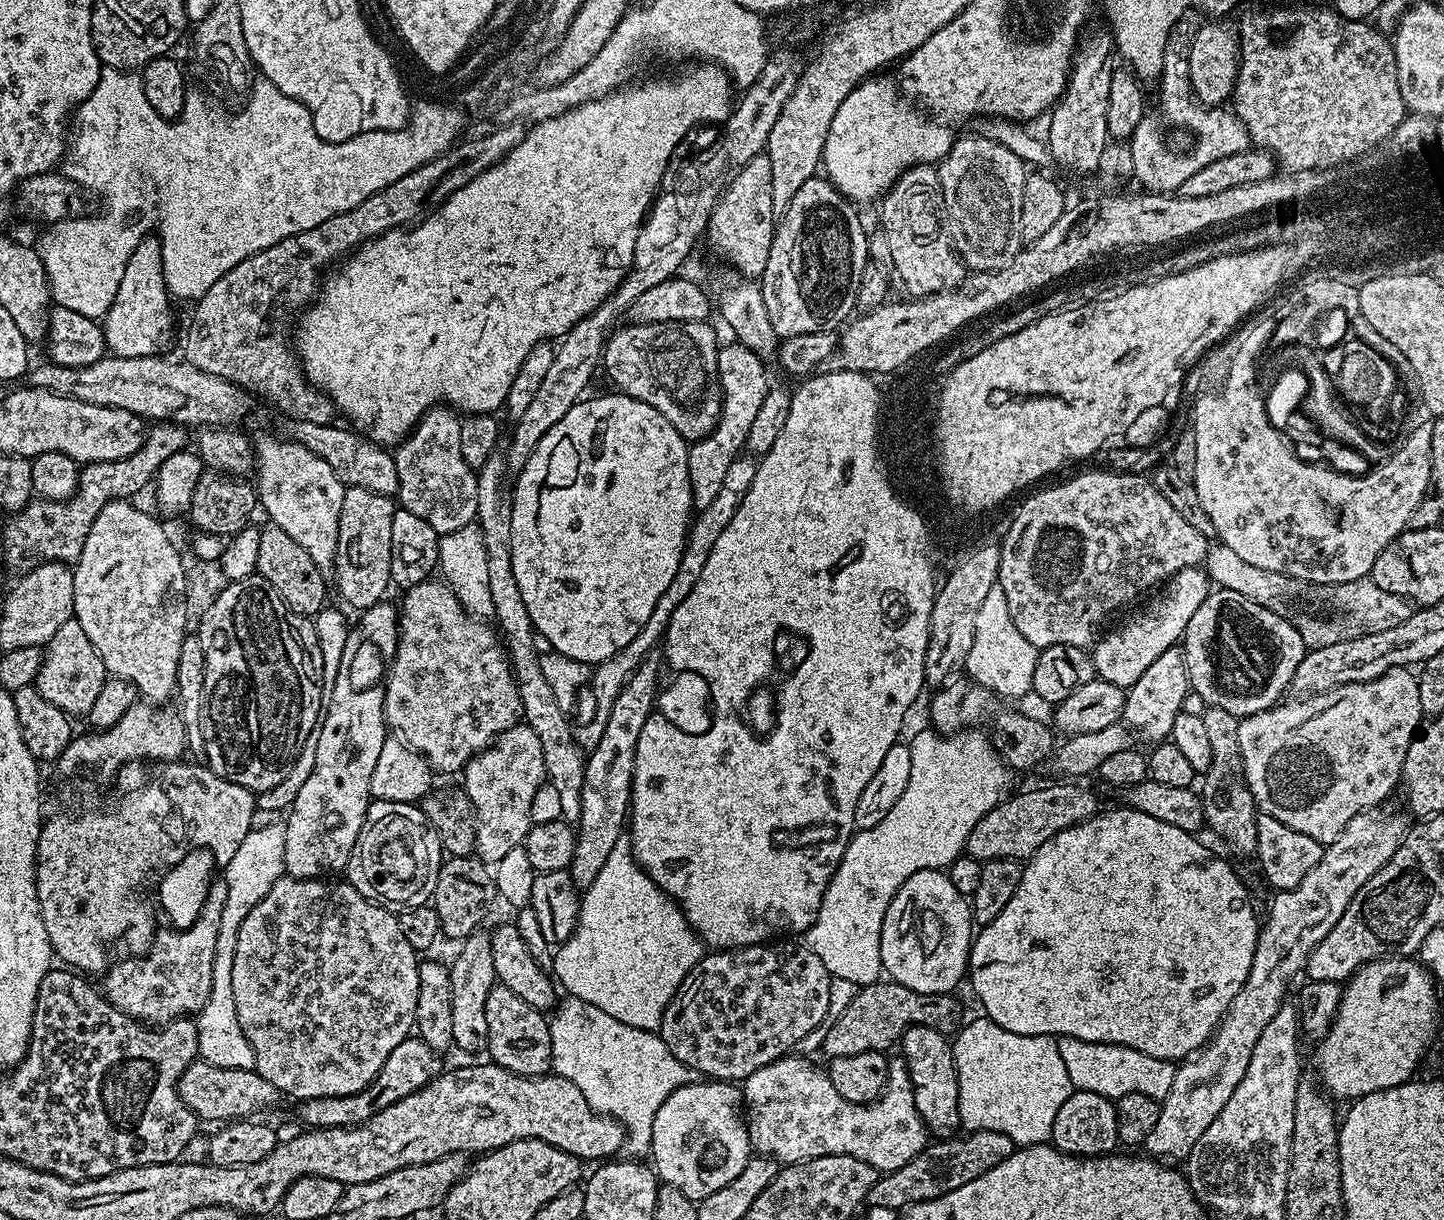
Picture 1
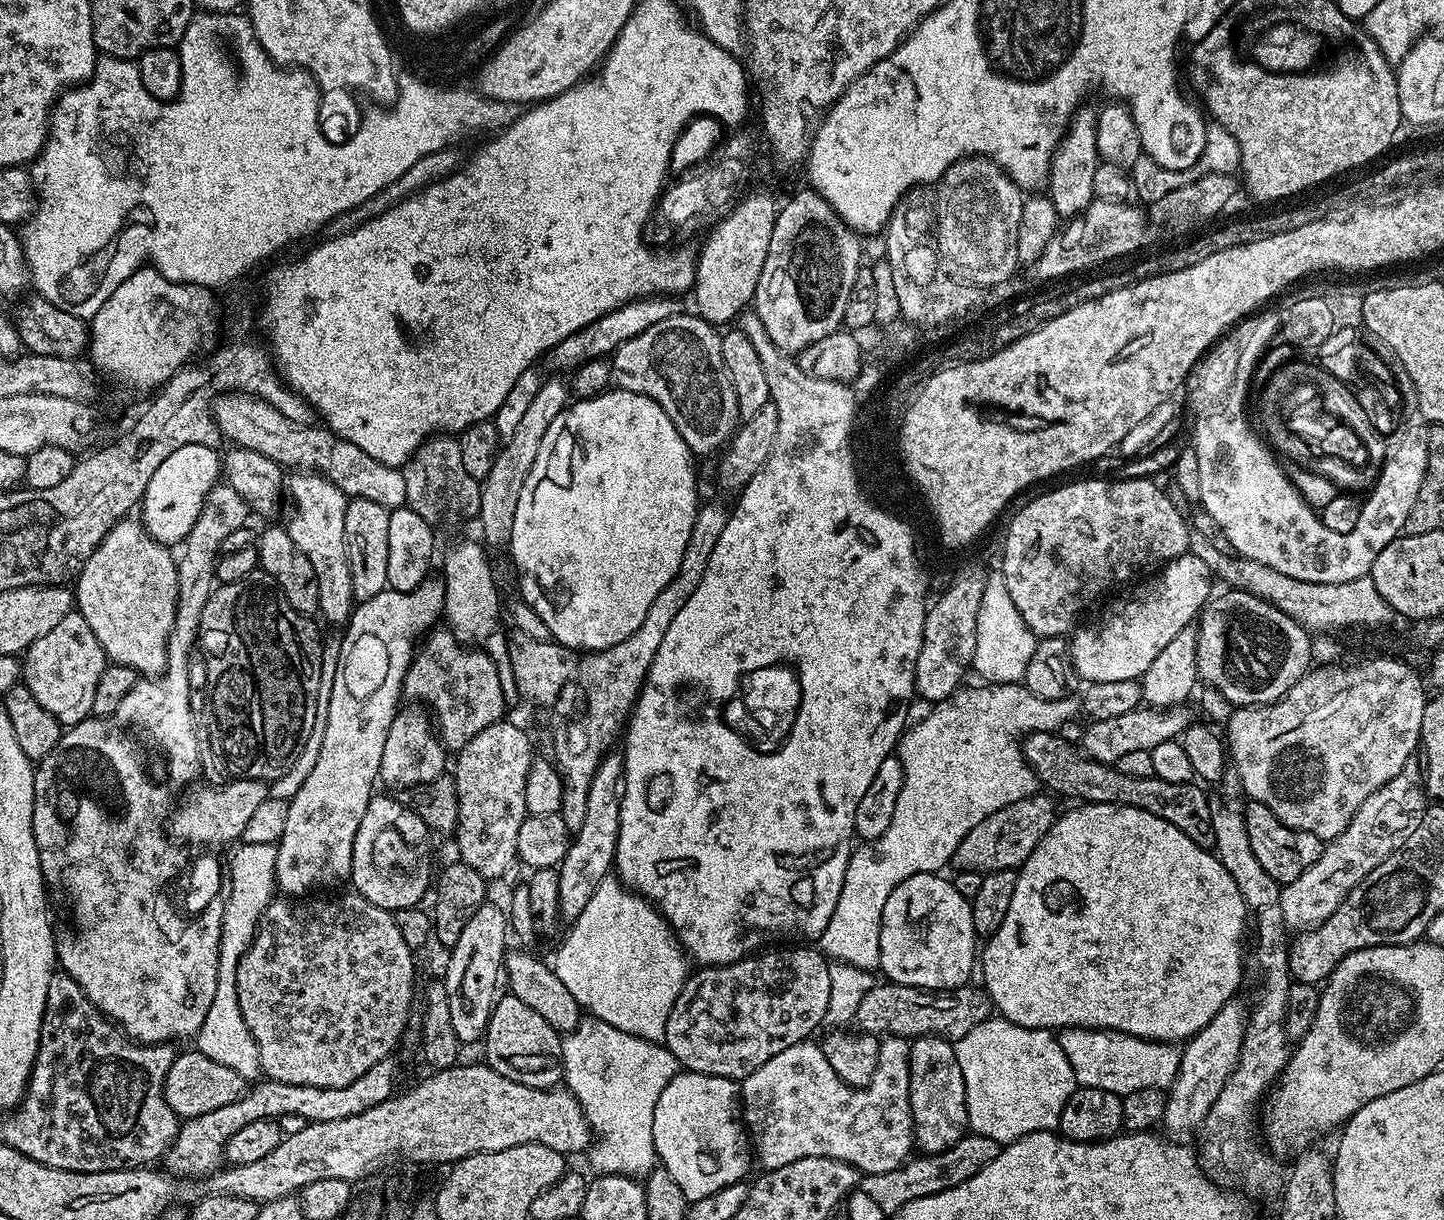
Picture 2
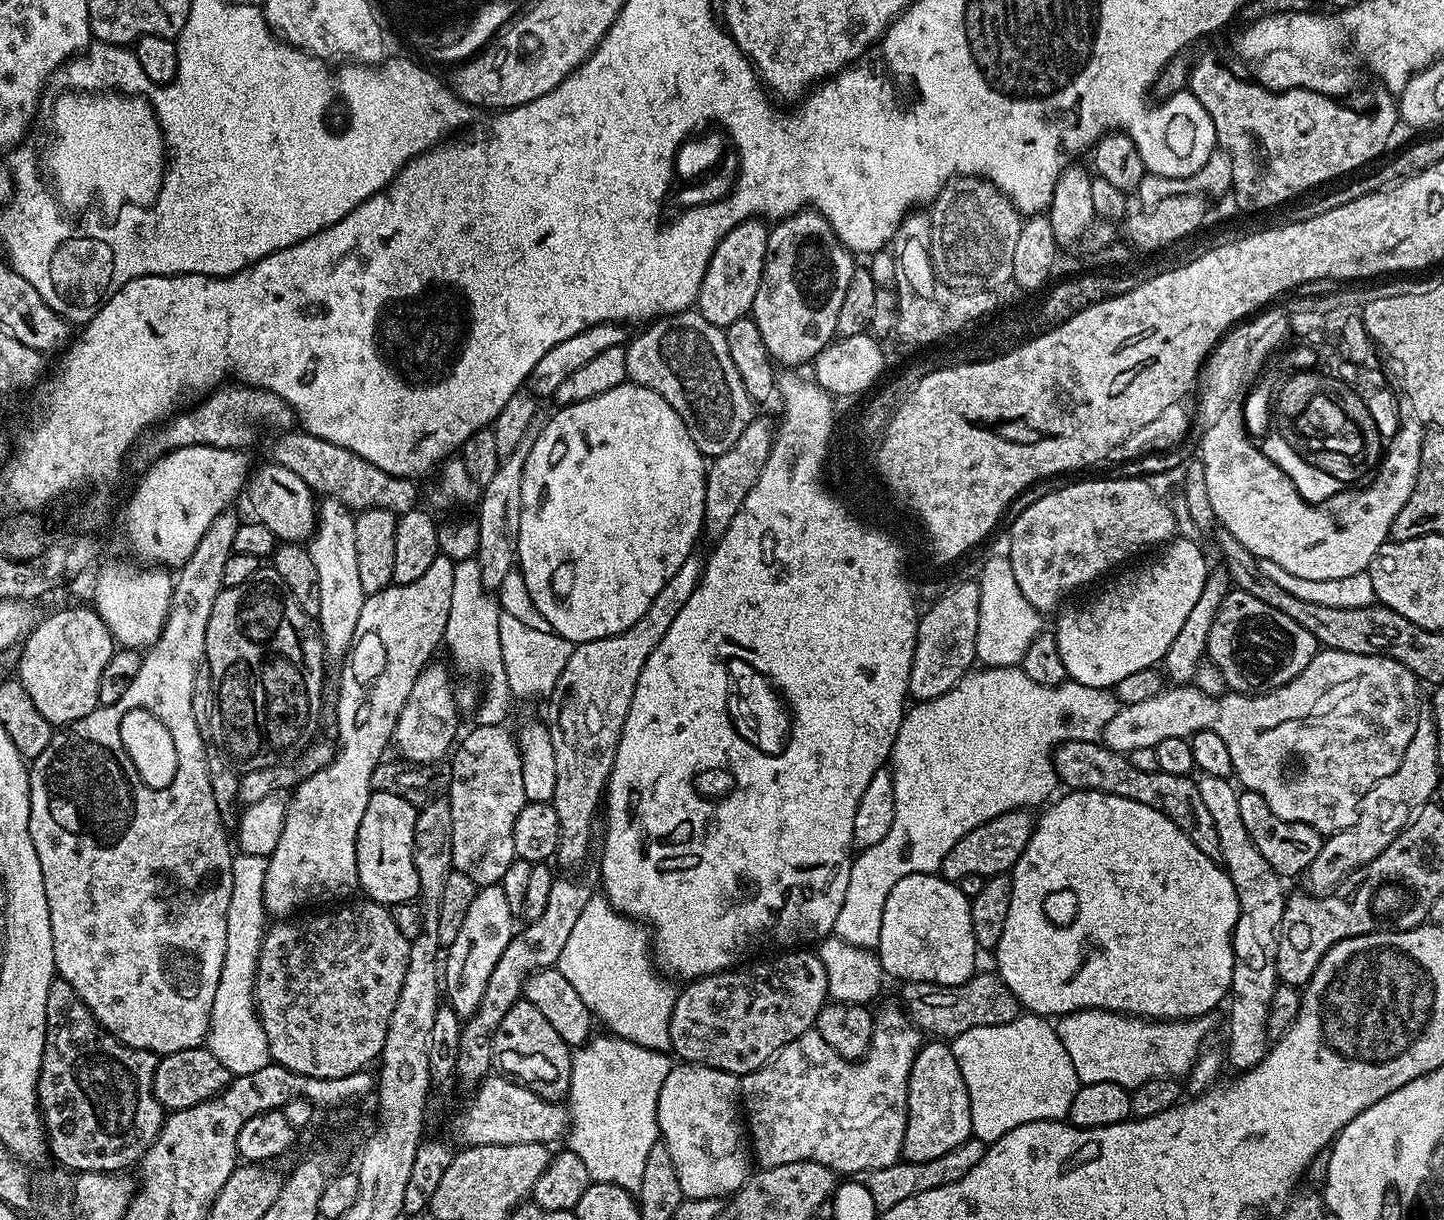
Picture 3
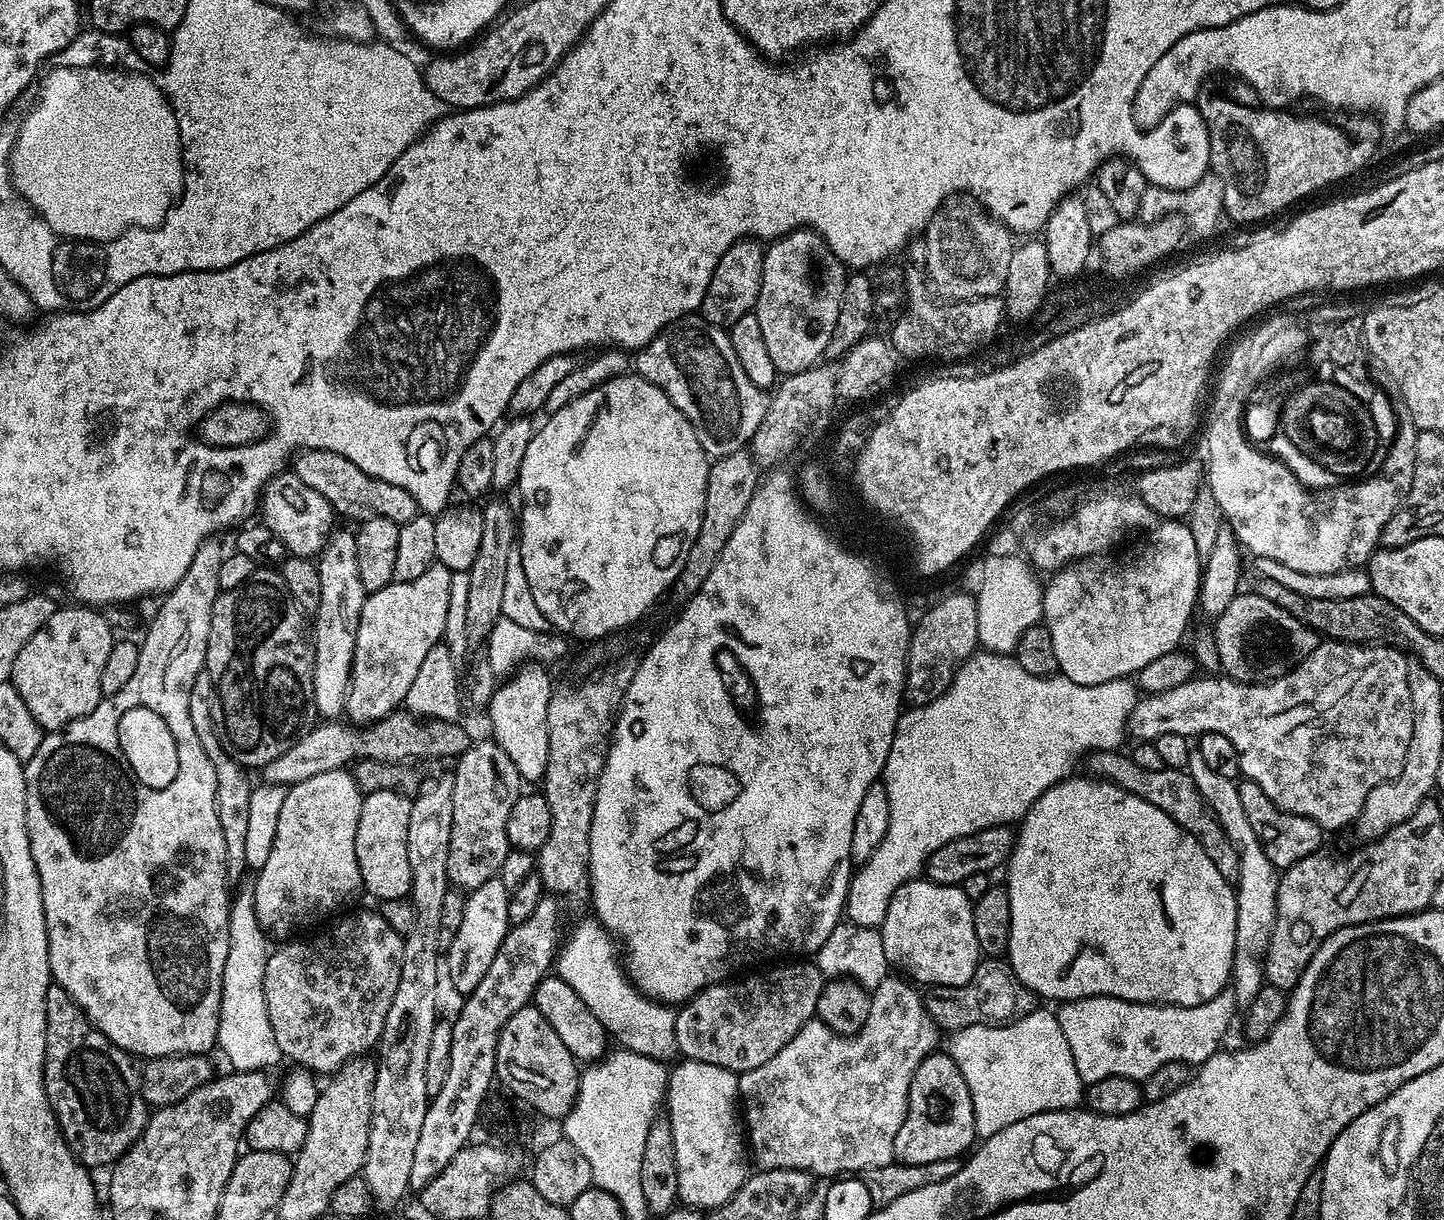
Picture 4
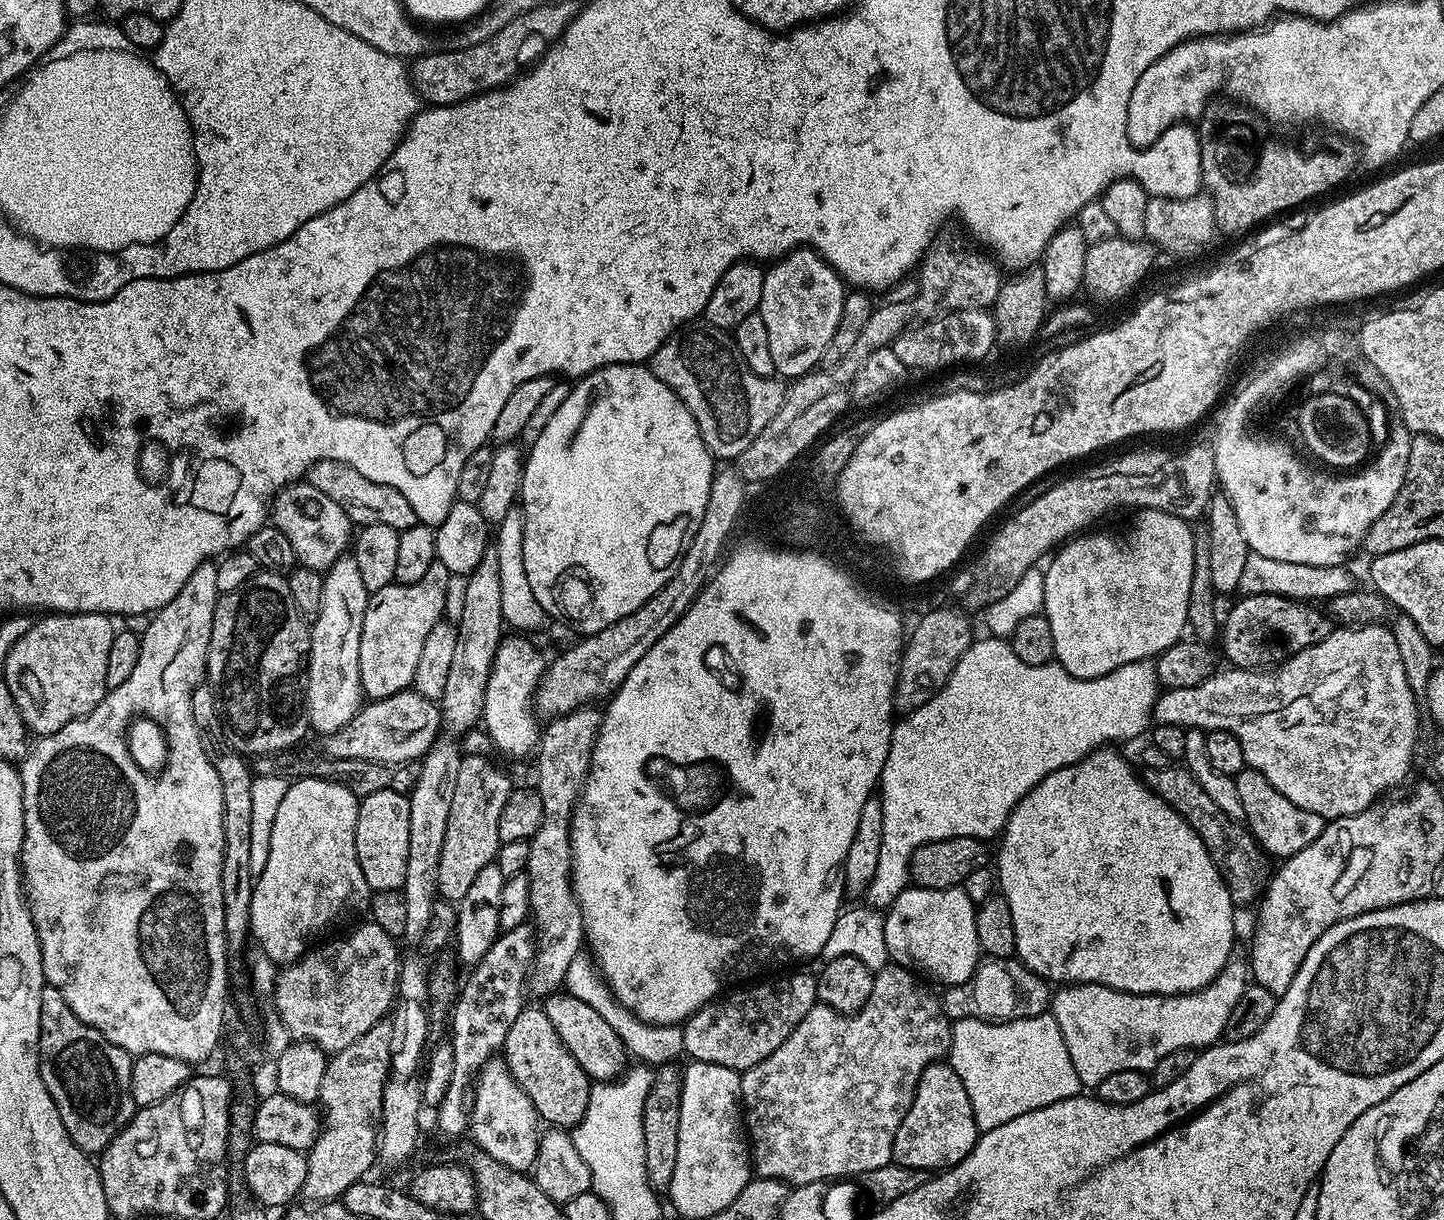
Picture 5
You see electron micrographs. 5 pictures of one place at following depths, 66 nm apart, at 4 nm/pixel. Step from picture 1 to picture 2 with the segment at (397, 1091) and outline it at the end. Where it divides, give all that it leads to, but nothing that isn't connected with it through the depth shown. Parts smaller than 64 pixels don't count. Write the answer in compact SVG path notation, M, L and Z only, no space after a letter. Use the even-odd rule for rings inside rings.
M389 1058L370 1066L362 1078L354 1078L350 1086L294 1086L290 1082L280 1082L260 1078L255 1081L230 1106L218 1106L210 1114L198 1114L198 1118L183 1121L166 1153L167 1171L177 1178L183 1176L211 1177L225 1163L224 1147L242 1126L259 1120L276 1120L284 1115L302 1115L309 1122L334 1122L338 1118L354 1118L362 1110L386 1102L397 1091L395 1059ZM253 1087L253 1088L252 1088ZM220 1164L220 1165L219 1165Z

